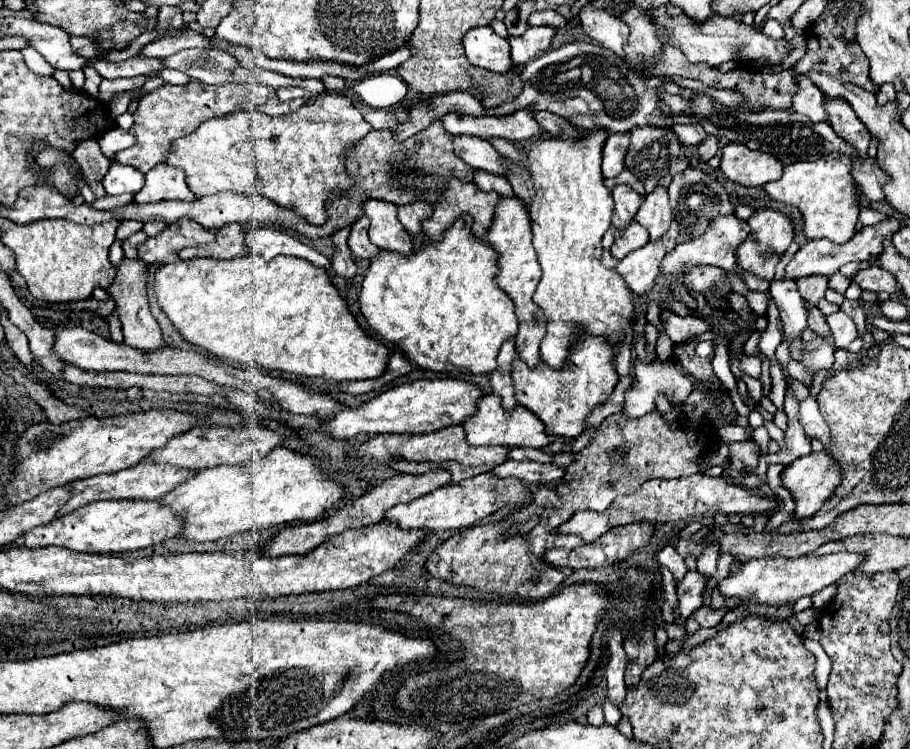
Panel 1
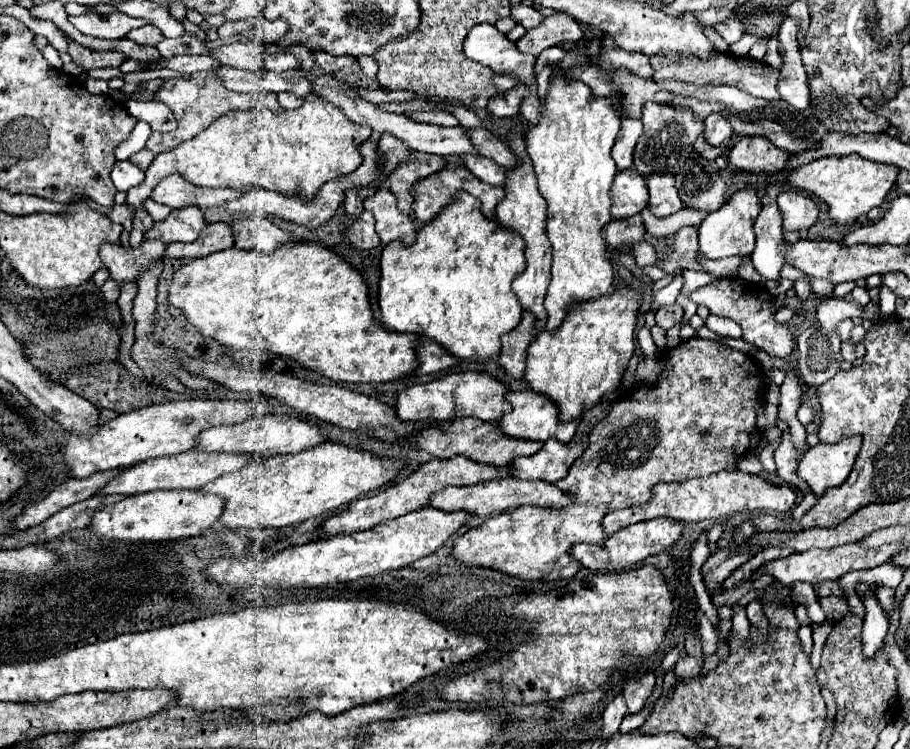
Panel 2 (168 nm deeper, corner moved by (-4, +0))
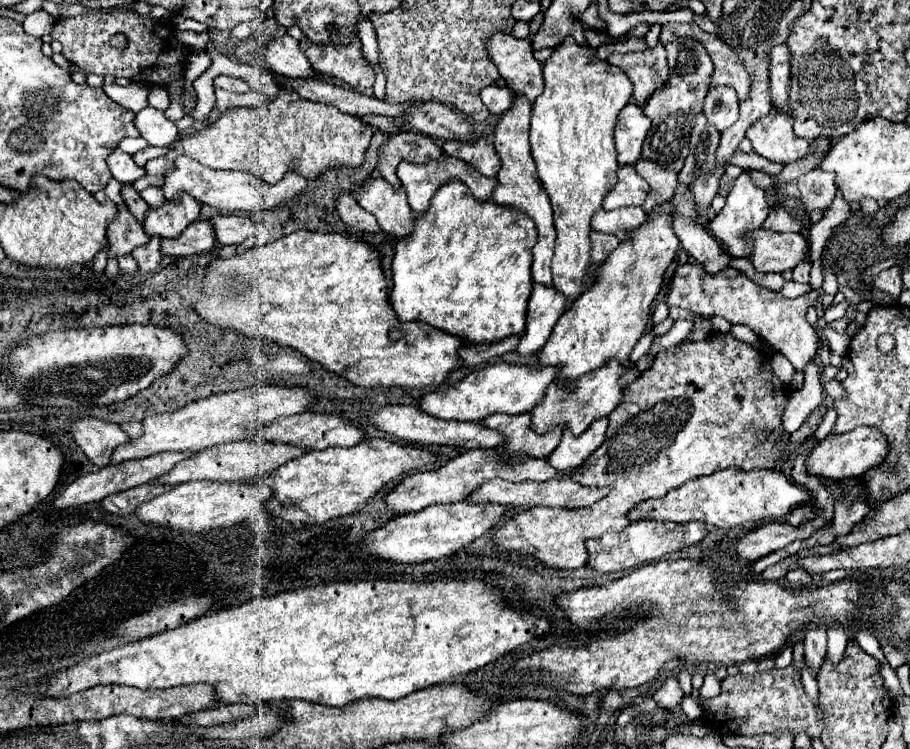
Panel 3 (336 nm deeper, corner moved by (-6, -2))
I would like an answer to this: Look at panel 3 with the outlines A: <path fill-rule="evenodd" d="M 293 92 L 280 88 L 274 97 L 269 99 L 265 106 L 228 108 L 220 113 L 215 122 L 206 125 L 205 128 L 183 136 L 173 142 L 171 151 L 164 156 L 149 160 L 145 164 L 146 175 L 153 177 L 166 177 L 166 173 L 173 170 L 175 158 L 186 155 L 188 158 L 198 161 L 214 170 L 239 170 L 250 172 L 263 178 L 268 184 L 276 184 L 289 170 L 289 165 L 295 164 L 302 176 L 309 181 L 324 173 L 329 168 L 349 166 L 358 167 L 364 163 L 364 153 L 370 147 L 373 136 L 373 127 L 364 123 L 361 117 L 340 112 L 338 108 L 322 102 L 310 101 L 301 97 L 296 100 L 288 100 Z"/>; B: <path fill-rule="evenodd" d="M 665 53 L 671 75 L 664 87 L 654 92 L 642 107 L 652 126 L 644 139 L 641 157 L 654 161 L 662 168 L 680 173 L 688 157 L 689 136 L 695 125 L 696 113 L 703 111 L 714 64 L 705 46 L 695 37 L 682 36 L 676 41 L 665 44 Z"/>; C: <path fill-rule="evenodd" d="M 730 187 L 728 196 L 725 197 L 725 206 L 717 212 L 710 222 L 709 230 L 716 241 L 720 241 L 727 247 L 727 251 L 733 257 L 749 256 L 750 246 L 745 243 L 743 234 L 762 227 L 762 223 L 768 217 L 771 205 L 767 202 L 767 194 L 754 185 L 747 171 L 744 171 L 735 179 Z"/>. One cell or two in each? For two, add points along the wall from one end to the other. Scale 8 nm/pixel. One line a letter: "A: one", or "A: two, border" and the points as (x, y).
A: one
B: one
C: one

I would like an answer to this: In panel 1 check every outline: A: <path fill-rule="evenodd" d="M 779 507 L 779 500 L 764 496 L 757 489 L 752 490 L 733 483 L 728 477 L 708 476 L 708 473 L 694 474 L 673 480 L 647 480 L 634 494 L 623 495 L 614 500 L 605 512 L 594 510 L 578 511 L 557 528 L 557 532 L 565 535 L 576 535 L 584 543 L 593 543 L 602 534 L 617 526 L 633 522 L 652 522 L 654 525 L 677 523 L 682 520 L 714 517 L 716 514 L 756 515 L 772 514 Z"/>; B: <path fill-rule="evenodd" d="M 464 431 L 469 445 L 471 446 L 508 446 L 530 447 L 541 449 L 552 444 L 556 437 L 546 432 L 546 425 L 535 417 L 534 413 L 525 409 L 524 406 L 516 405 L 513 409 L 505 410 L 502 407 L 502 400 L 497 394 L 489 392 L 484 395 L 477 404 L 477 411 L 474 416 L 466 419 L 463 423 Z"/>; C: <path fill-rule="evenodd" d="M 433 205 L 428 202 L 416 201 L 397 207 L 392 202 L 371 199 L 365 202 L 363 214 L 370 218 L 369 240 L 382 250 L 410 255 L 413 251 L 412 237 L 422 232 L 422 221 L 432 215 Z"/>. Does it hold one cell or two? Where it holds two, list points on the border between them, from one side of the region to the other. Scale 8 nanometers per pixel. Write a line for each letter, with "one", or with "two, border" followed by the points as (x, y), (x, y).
A: one
B: one
C: two, border (397, 207), (396, 217), (398, 221), (413, 236)

